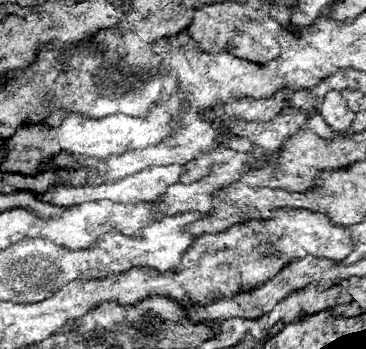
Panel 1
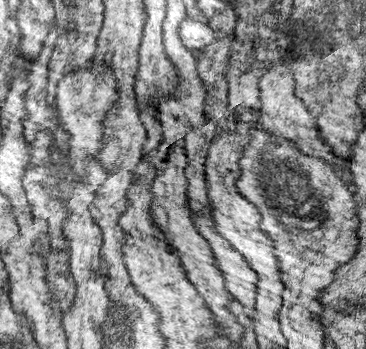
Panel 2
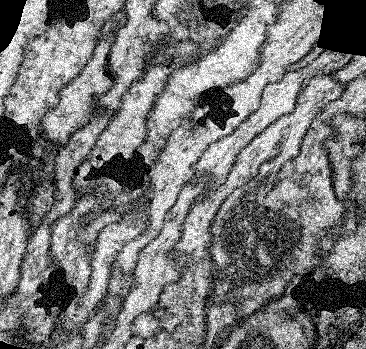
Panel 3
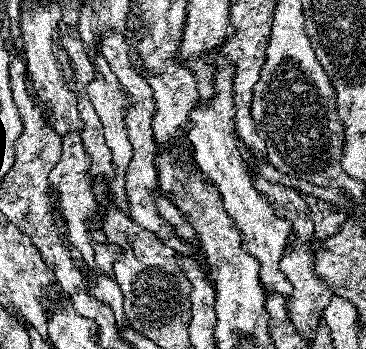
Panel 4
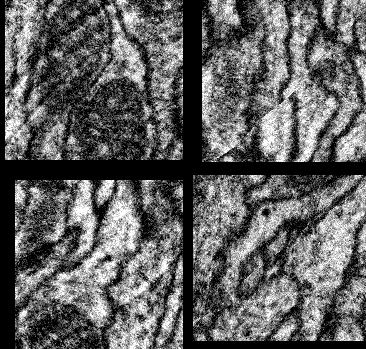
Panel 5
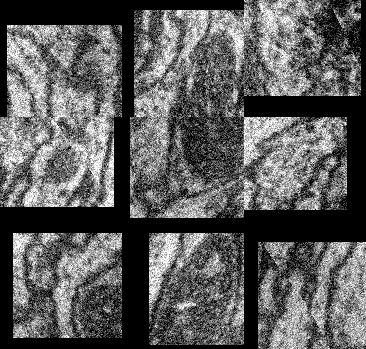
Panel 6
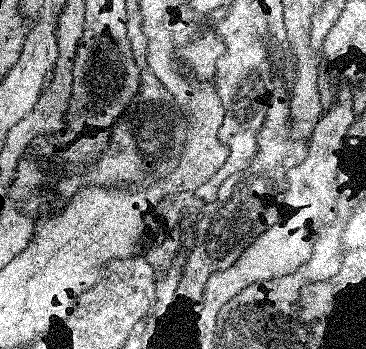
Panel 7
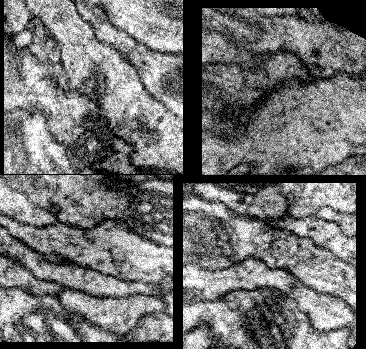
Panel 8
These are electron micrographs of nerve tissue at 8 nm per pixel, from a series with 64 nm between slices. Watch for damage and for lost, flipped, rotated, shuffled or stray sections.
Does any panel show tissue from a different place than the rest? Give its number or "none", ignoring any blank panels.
none

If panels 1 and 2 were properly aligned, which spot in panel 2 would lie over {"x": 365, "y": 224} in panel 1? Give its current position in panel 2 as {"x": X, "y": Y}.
{"x": 89, "y": 59}

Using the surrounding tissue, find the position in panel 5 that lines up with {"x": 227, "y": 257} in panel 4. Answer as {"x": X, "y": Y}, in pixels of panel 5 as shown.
{"x": 357, "y": 292}

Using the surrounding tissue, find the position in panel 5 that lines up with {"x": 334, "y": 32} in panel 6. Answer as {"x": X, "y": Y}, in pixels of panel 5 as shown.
{"x": 165, "y": 309}

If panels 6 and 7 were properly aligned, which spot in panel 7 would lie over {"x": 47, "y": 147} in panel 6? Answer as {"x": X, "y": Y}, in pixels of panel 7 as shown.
{"x": 232, "y": 69}

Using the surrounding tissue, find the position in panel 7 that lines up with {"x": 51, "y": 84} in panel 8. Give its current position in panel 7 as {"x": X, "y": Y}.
{"x": 236, "y": 15}

